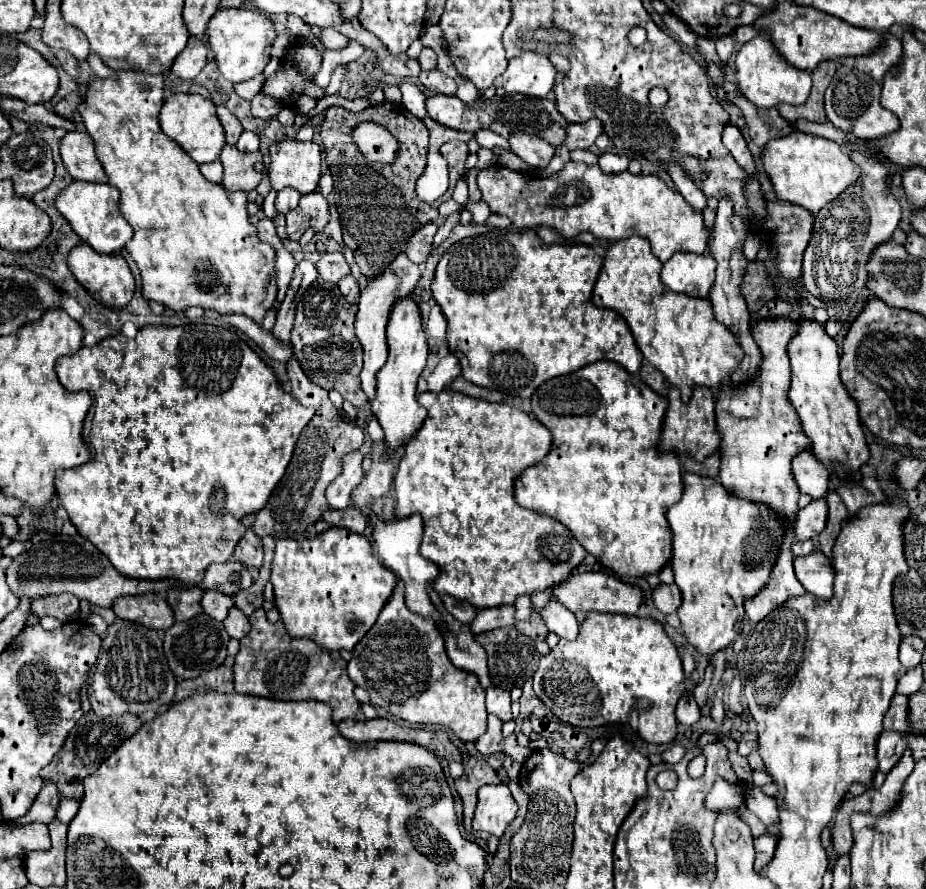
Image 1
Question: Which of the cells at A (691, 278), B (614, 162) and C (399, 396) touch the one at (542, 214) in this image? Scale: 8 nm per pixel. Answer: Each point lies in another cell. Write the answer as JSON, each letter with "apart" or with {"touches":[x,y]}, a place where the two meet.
{"A":{"touches":[684,251]},"B":{"touches":[609,172]},"C":"apart"}

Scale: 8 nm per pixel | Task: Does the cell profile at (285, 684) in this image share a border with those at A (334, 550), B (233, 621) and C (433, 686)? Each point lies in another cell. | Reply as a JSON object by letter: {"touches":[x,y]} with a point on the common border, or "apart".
{"A":{"touches":[307,638]},"B":{"touches":[249,629]},"C":{"touches":[349,675]}}

